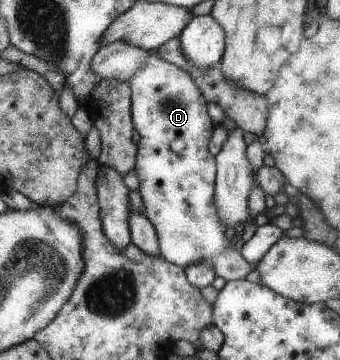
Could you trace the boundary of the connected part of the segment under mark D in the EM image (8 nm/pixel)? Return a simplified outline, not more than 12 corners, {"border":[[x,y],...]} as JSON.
{"border":[[190,73],[128,82],[134,172],[159,255],[245,280],[215,205],[215,123]]}

